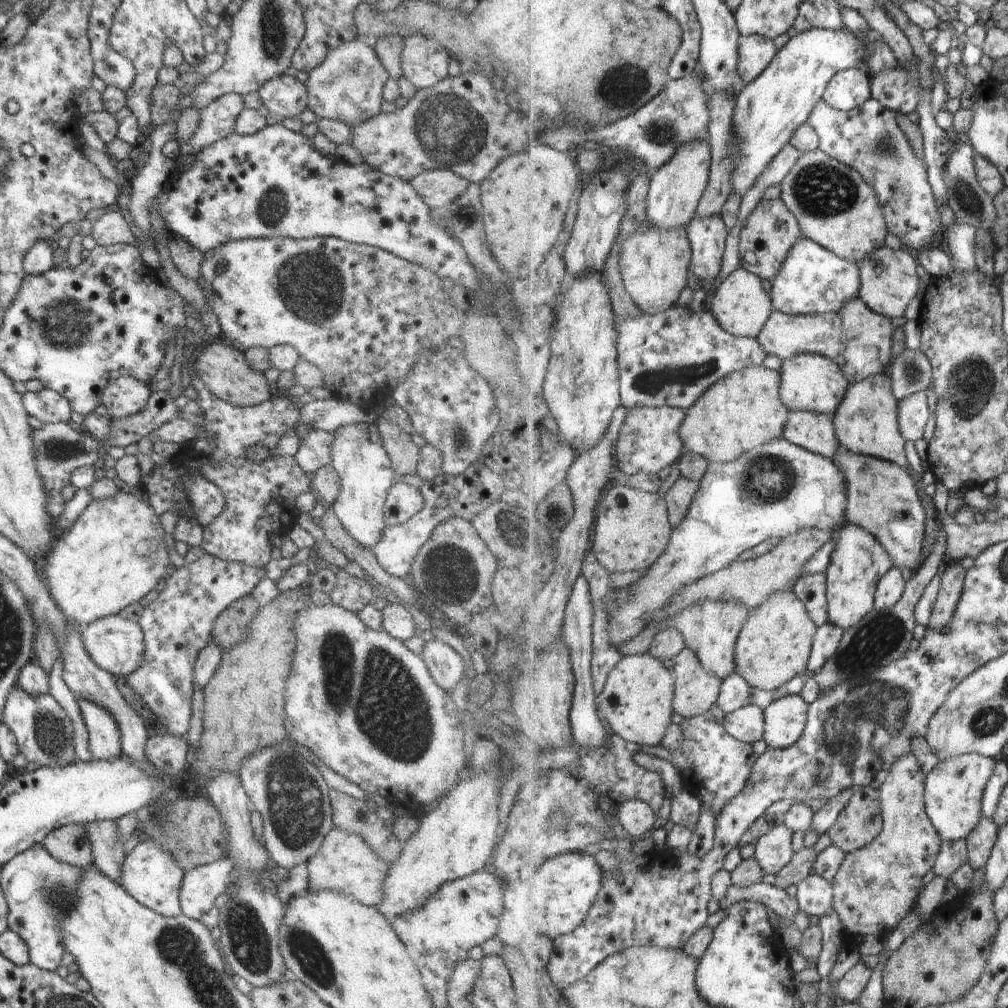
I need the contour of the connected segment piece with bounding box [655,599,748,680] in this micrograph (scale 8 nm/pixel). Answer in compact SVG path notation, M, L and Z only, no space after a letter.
M705 600L694 603L691 607L680 611L678 615L672 615L665 621L658 621L655 626L660 630L680 629L686 634L687 646L697 652L703 665L715 672L722 680L734 675L736 670L736 644L740 638L740 632L748 620L748 608L742 602L732 600Z

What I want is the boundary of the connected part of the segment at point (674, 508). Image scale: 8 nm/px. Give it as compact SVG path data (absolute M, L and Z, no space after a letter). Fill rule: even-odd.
M682 475L667 492L665 498L668 501L671 523L676 527L679 527L683 520L687 518L700 487L699 481Z

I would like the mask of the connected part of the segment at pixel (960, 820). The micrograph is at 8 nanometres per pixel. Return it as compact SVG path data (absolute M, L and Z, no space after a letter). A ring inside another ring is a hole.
M978 753L940 760L927 778L927 811L944 841L968 839L983 823L984 796L998 760Z

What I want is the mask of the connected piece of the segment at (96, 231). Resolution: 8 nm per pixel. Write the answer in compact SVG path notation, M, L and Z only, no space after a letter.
M115 207L107 209L103 216L100 216L92 226L92 238L97 246L108 247L117 243L136 244L137 239L131 232L130 224L125 222L125 219Z

